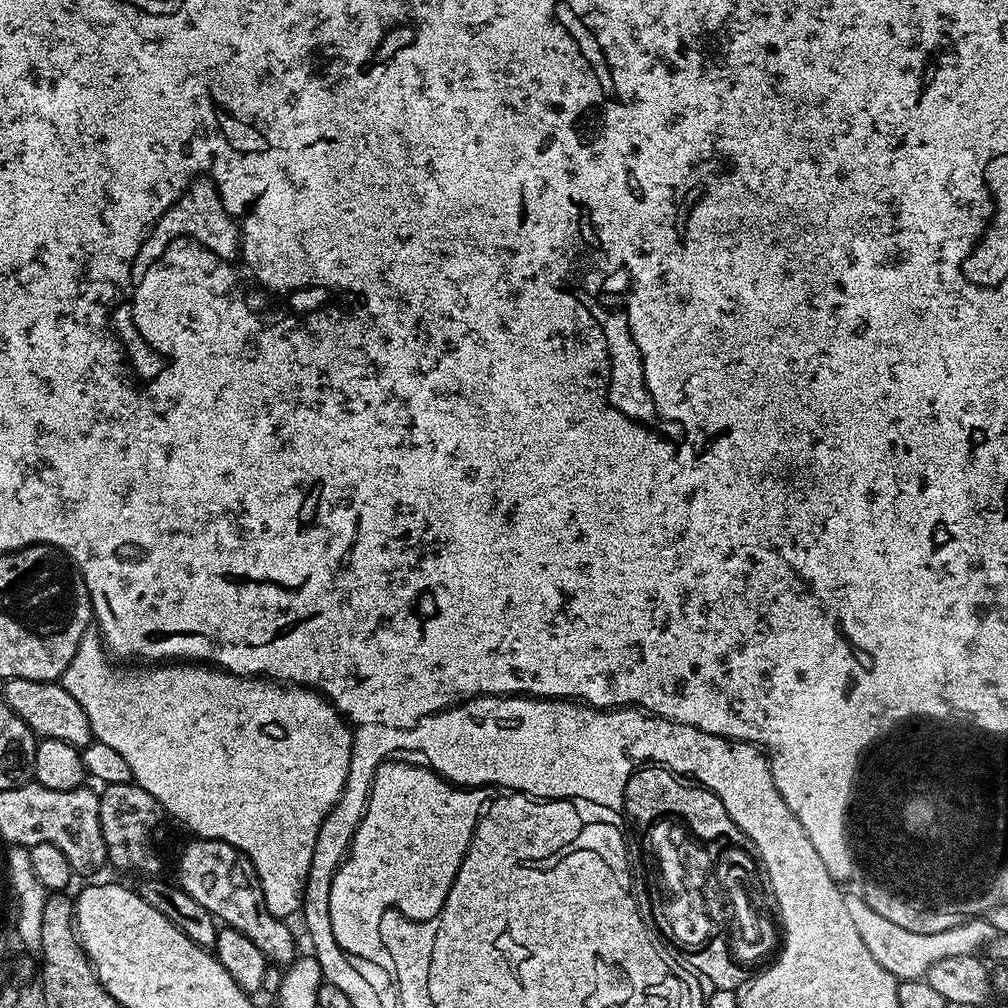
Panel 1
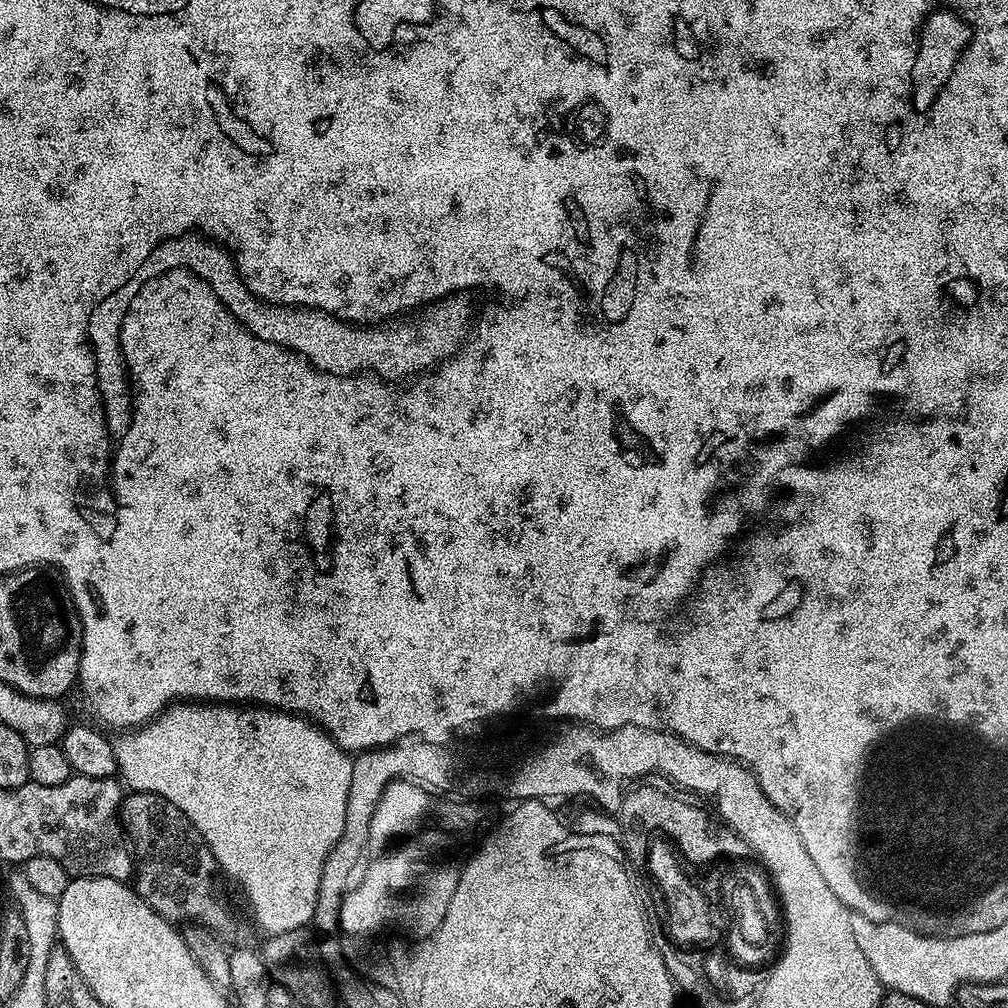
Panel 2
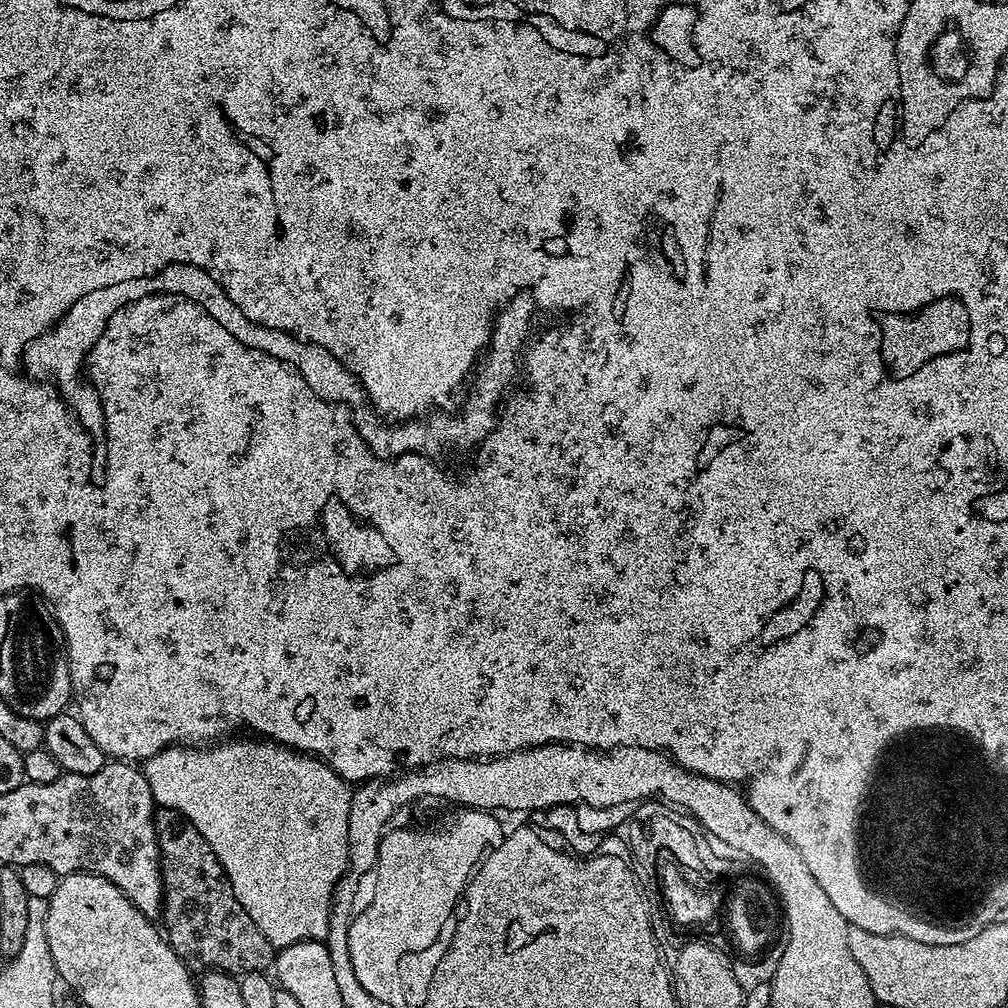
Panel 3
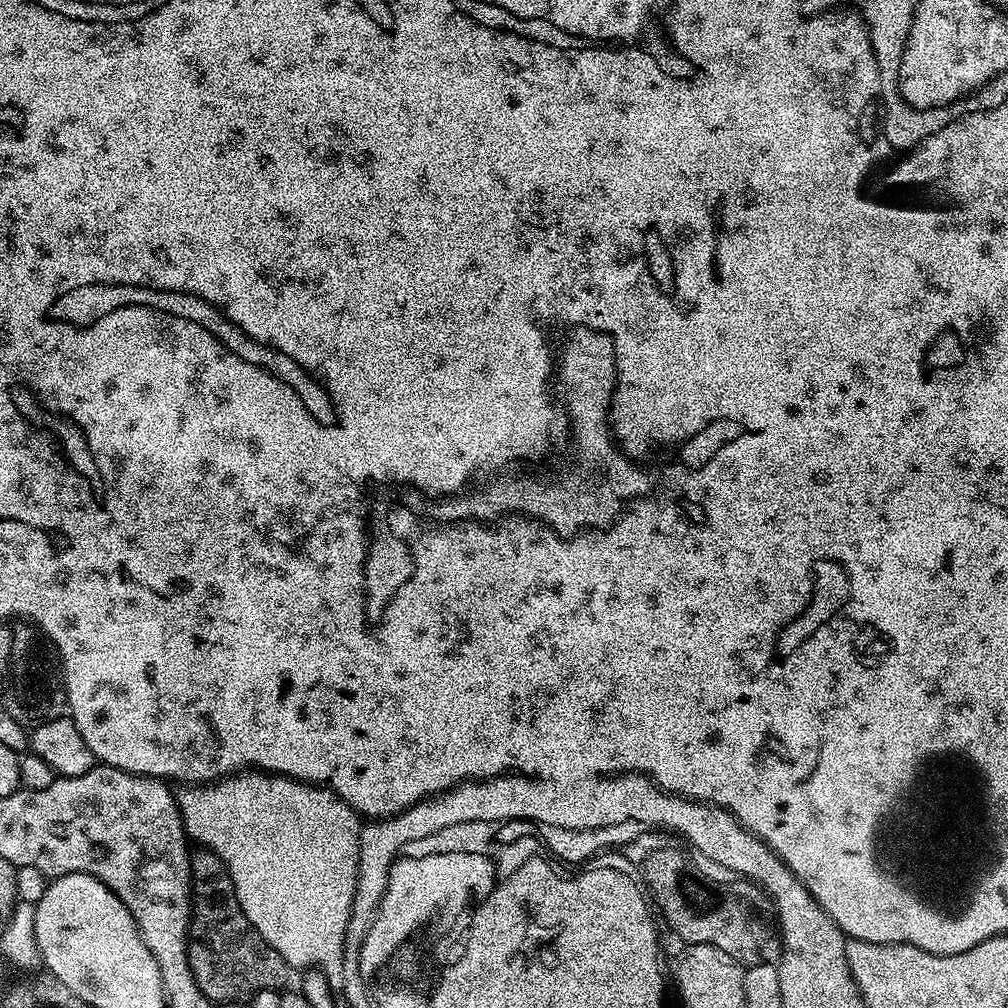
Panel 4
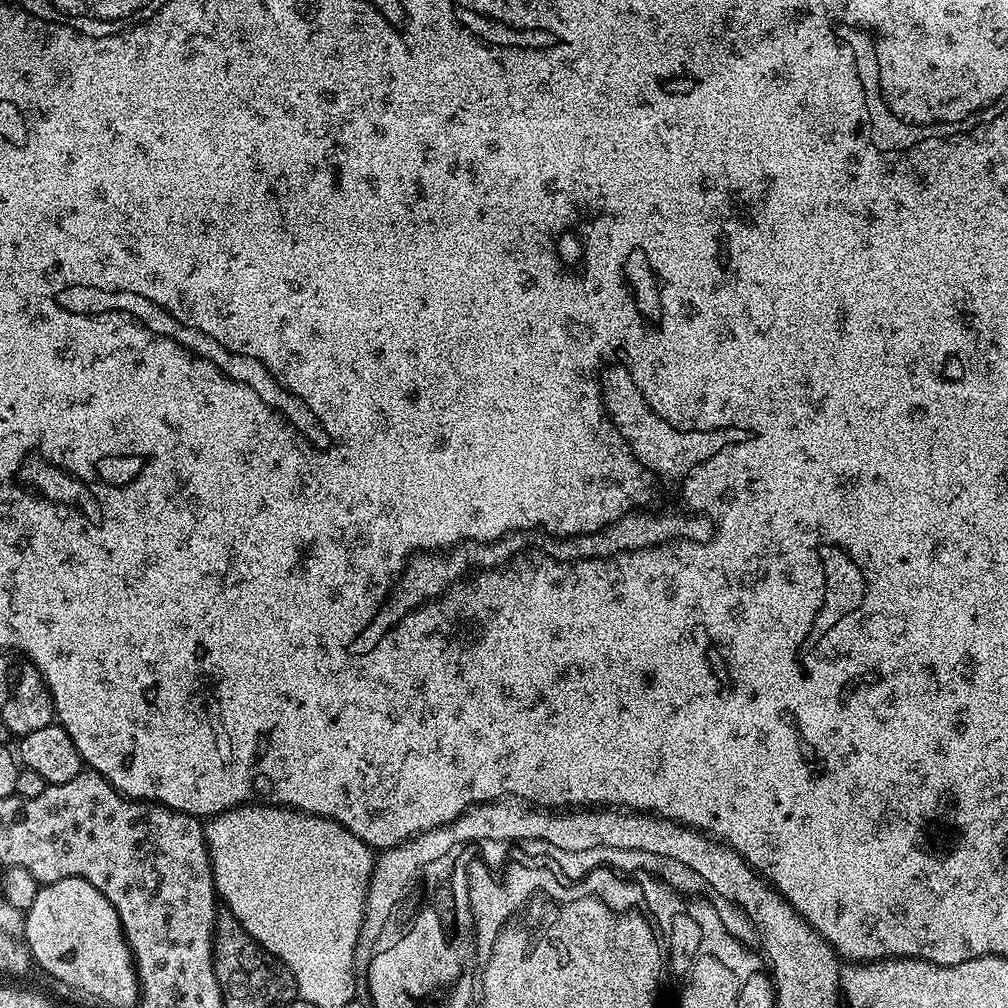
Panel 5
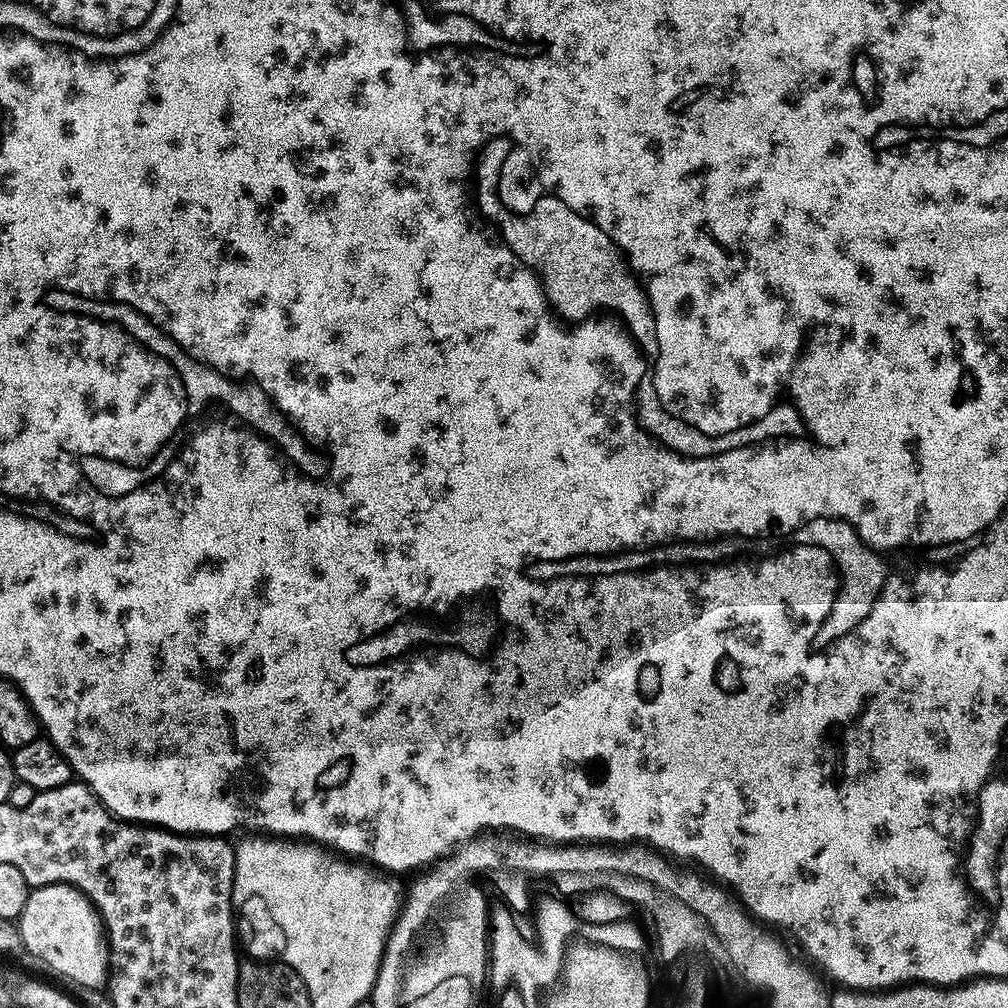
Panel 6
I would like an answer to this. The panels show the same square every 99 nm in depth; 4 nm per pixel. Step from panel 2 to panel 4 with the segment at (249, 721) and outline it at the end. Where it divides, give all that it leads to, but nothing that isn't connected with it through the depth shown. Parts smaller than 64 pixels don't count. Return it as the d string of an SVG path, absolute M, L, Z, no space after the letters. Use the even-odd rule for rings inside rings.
M259 770L237 772L211 784L184 786L179 791L176 796L176 804L180 808L180 815L184 821L187 835L195 843L196 840L200 843L197 845L203 846L207 851L214 853L226 866L226 870L234 882L234 890L238 894L238 902L242 906L246 918L250 918L254 930L258 930L258 934L262 934L262 938L266 938L266 942L270 942L270 946L274 946L274 950L278 950L278 954L282 954L282 958L288 963L289 969L322 970L334 990L343 989L344 939L346 938L346 926L350 922L350 910L354 906L360 868L359 836L362 820L357 812L341 796L336 796L331 788L306 784L303 780L291 780L288 776L277 776L271 772L261 772ZM267 868L312 868L312 872L264 872Z

